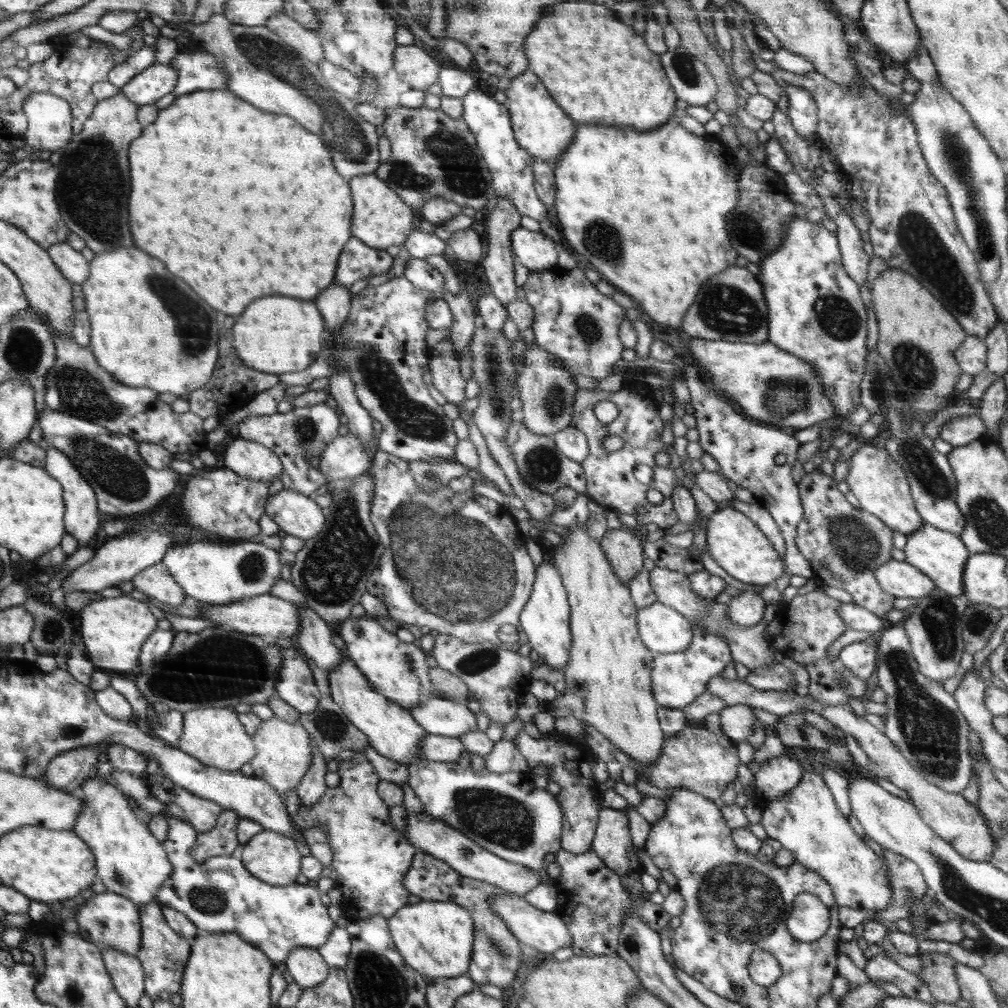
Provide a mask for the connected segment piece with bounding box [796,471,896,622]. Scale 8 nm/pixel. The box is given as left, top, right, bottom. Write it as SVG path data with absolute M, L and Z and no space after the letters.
M820 471L805 474L797 484L799 498L803 508L803 518L798 524L796 545L814 571L814 577L828 586L843 588L852 596L852 603L863 606L873 612L880 619L887 622L886 615L894 606L895 596L882 590L879 582L874 578L874 569L891 560L893 546L893 532L876 516L865 512L846 500L845 495L837 488L837 482L830 476L824 476Z

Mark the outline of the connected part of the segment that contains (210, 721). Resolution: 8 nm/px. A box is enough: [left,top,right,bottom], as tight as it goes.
[176,708,257,770]

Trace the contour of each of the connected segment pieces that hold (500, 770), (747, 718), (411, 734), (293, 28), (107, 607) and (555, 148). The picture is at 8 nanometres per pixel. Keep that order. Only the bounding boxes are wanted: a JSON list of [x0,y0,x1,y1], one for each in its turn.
[[483,738,529,775],[719,704,757,743],[329,656,427,764],[264,14,325,64],[81,595,156,670],[504,70,577,165]]

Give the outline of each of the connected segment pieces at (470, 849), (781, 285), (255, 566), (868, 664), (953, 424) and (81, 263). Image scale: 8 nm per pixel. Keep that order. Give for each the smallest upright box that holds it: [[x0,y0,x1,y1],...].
[[405,810,541,897],[758,215,868,415],[161,542,278,604],[839,640,876,681],[938,413,987,447],[47,241,89,285]]

